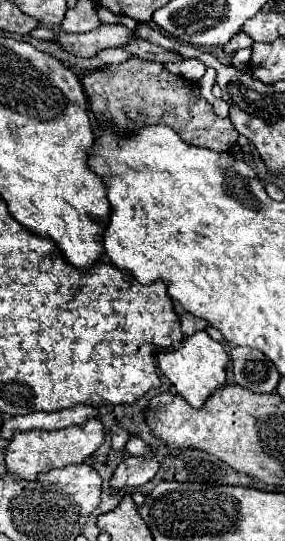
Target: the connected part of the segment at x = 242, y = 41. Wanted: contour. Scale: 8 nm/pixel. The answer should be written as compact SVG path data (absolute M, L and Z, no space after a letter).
M237 32L237 36L223 48L227 54L233 54L233 52L237 52L239 48L249 48L253 44L253 40L245 34L245 32Z

